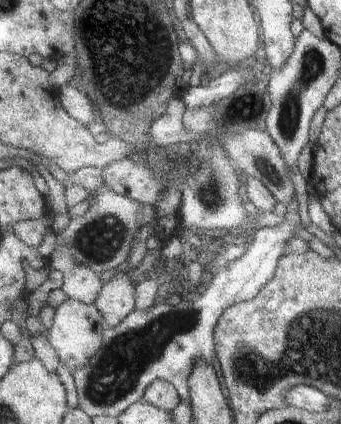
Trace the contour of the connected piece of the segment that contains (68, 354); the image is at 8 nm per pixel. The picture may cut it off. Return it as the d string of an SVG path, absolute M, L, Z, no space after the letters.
M67 299L55 309L54 320L47 336L53 345L53 348L59 354L62 364L67 366L71 372L85 368L92 358L97 356L103 344L103 333L109 326L99 312L95 304L85 304L75 299Z

